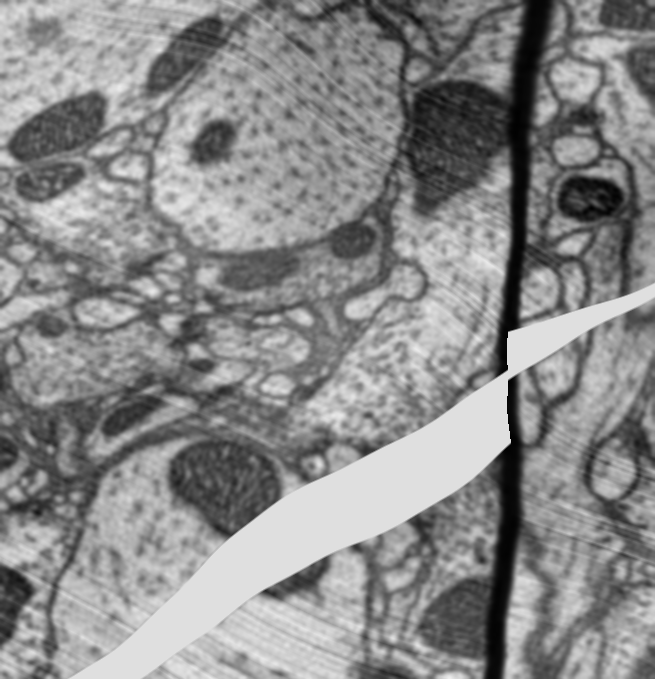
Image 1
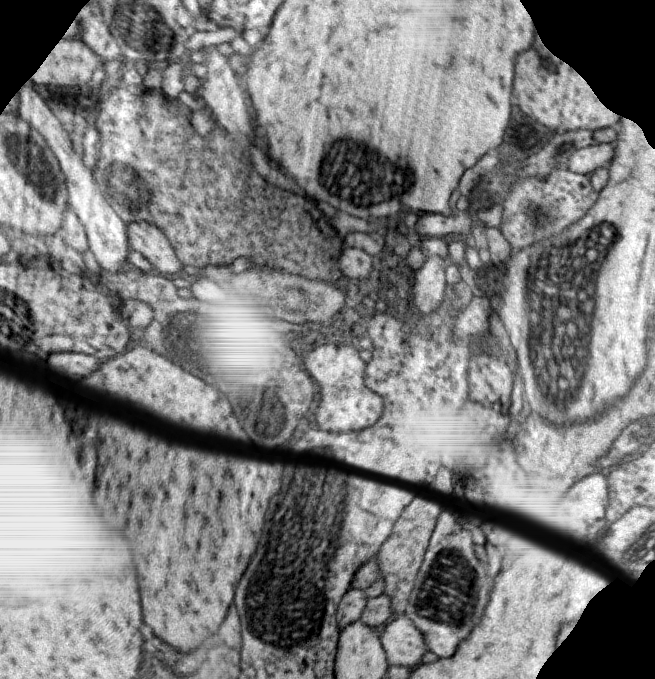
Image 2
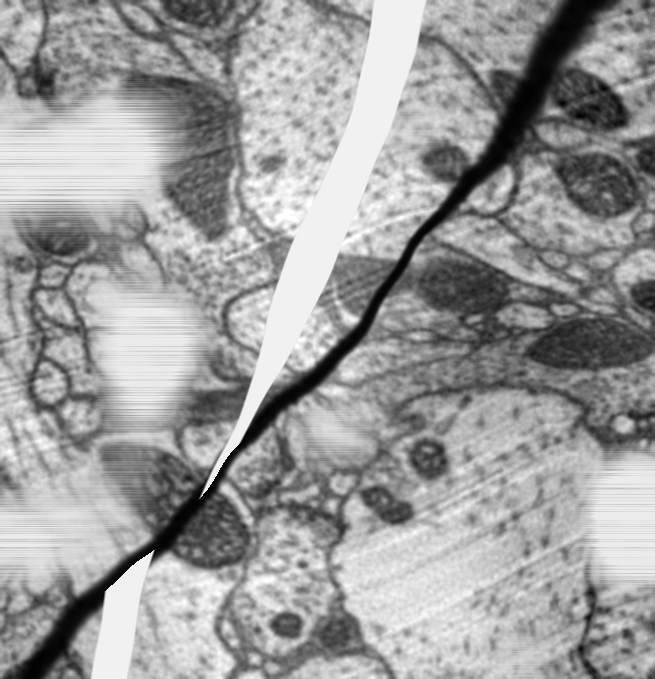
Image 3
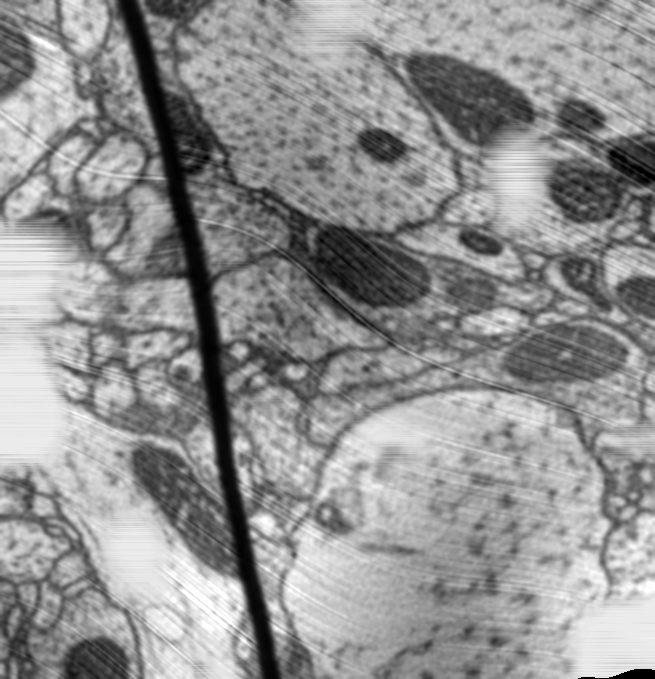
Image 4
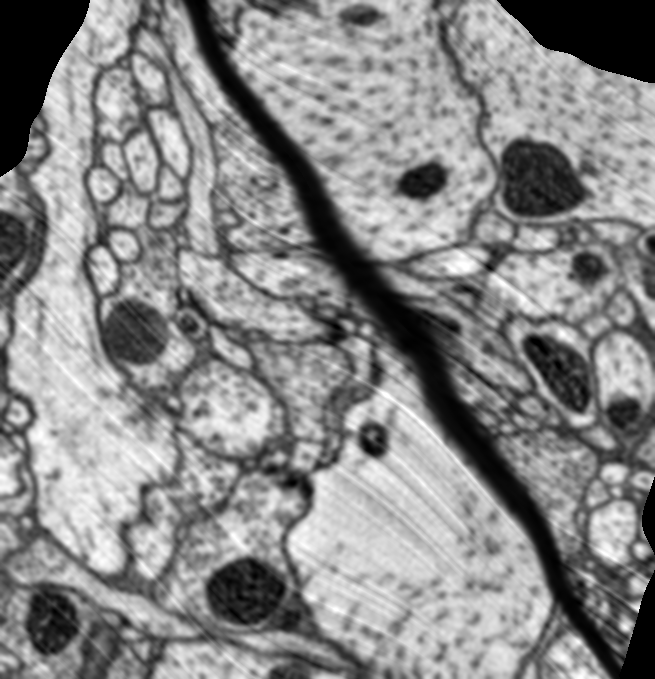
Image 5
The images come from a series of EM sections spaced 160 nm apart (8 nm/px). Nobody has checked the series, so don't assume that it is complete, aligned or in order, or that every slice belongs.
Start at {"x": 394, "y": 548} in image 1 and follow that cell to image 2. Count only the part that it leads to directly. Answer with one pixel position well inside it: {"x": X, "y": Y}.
{"x": 430, "y": 281}

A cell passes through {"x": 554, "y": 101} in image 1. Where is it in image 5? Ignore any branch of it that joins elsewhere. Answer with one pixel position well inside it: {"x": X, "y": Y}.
{"x": 176, "y": 150}

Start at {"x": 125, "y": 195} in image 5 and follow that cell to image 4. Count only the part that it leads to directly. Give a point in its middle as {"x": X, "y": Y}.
{"x": 67, "y": 339}

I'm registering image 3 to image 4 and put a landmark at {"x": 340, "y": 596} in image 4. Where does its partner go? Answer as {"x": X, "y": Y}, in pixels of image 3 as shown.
{"x": 395, "y": 566}

